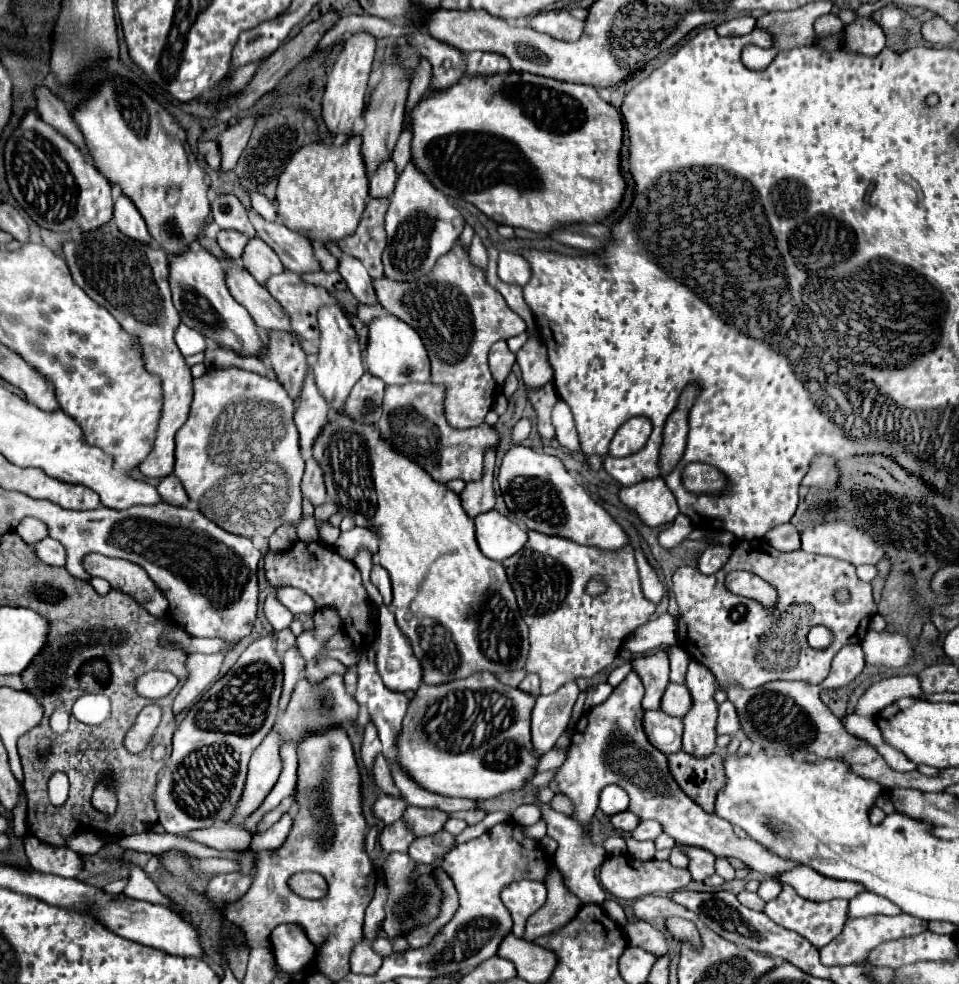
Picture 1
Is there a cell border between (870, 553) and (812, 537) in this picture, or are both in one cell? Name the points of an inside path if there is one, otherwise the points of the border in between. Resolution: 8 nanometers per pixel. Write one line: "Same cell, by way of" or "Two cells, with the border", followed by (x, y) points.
Same cell, by way of (826, 533)

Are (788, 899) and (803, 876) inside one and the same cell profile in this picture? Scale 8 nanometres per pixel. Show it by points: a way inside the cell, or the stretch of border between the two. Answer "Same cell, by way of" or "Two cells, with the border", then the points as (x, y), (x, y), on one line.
Two cells, with the border (780, 883), (790, 884), (797, 891), (797, 894), (799, 894), (799, 896), (807, 898), (807, 900), (822, 902), (840, 898), (849, 901)

